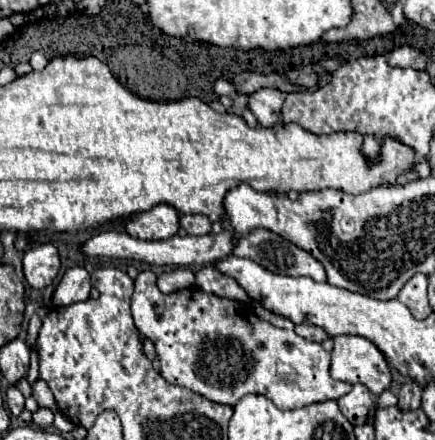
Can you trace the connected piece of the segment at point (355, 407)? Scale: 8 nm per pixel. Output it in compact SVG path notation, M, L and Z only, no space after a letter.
M353 384L351 392L337 400L339 408L343 410L343 416L353 424L365 424L369 410L375 404L375 394L371 394L363 384Z

